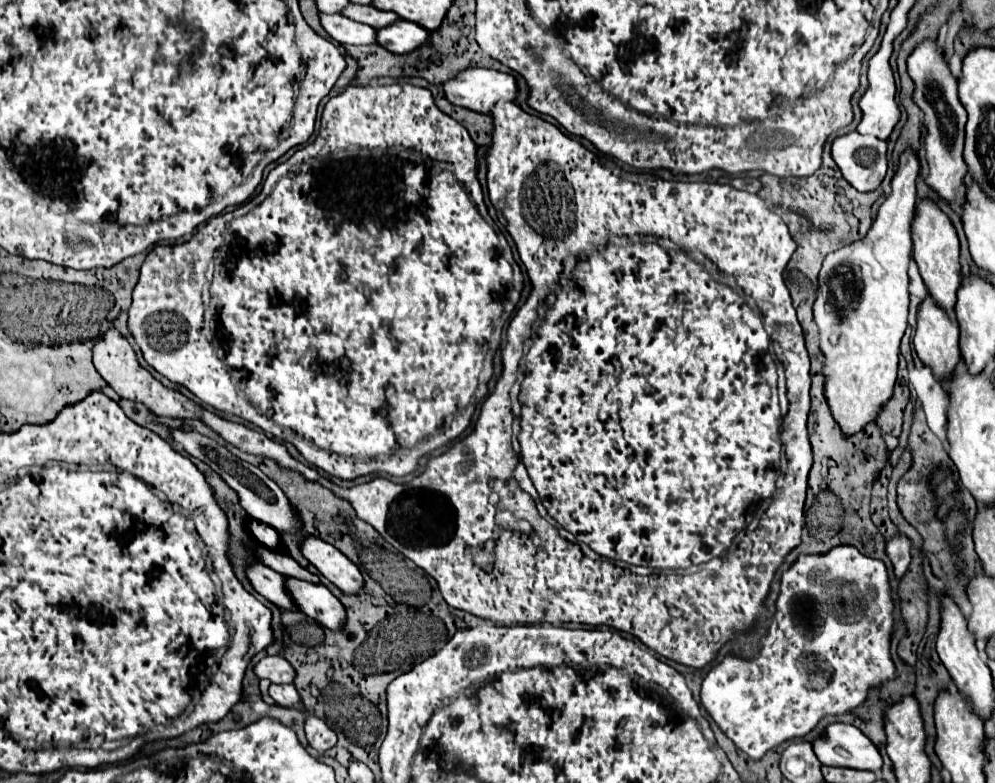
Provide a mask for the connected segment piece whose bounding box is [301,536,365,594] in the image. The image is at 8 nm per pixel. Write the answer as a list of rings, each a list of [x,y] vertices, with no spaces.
[[[307,536],[301,544],[301,552],[341,592],[359,594],[363,590],[365,580],[361,570],[333,544],[315,536]]]

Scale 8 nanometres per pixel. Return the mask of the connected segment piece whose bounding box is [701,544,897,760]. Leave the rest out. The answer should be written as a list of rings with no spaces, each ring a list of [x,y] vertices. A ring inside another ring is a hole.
[[[851,544],[833,546],[825,554],[799,554],[781,576],[775,614],[767,620],[769,628],[759,652],[753,658],[727,654],[715,664],[703,678],[701,704],[741,752],[759,760],[781,742],[813,732],[821,718],[857,708],[866,701],[875,682],[883,686],[895,678],[897,670],[889,652],[895,626],[893,610],[895,602],[885,562],[861,554]]]

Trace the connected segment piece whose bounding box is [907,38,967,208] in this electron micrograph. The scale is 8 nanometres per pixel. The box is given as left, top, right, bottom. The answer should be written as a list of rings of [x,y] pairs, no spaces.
[[[925,40],[919,44],[913,54],[907,60],[907,72],[915,82],[915,94],[913,100],[921,106],[925,112],[923,126],[927,130],[923,138],[925,158],[929,164],[929,174],[925,182],[949,204],[957,204],[959,208],[965,206],[965,178],[967,178],[967,166],[963,162],[963,144],[965,144],[965,122],[967,112],[959,102],[957,96],[957,80],[951,76],[949,66],[939,54],[935,40]]]

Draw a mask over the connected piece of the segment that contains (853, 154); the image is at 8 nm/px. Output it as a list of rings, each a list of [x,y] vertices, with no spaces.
[[[849,132],[835,138],[831,156],[859,192],[873,192],[887,174],[887,140]]]

